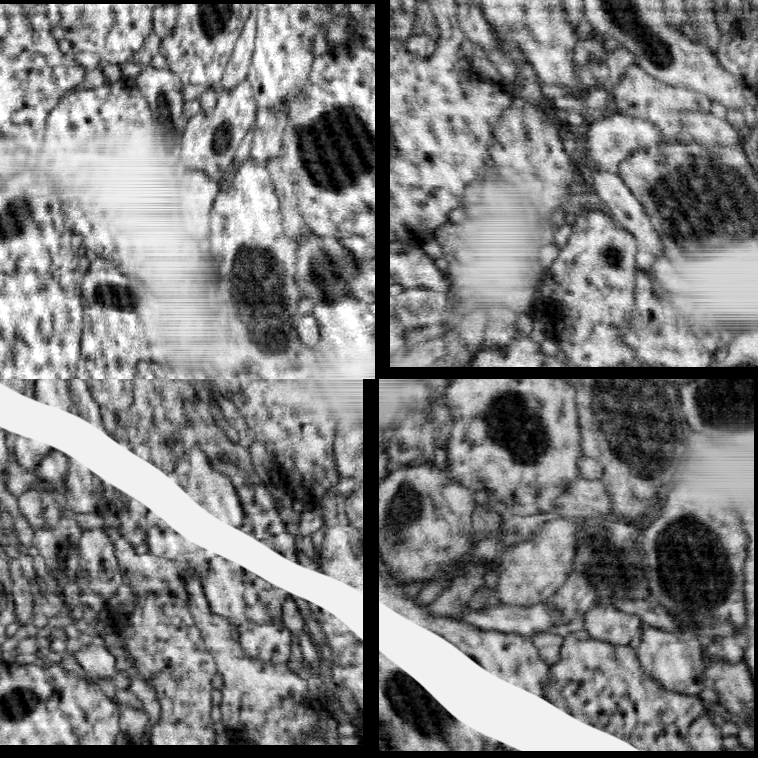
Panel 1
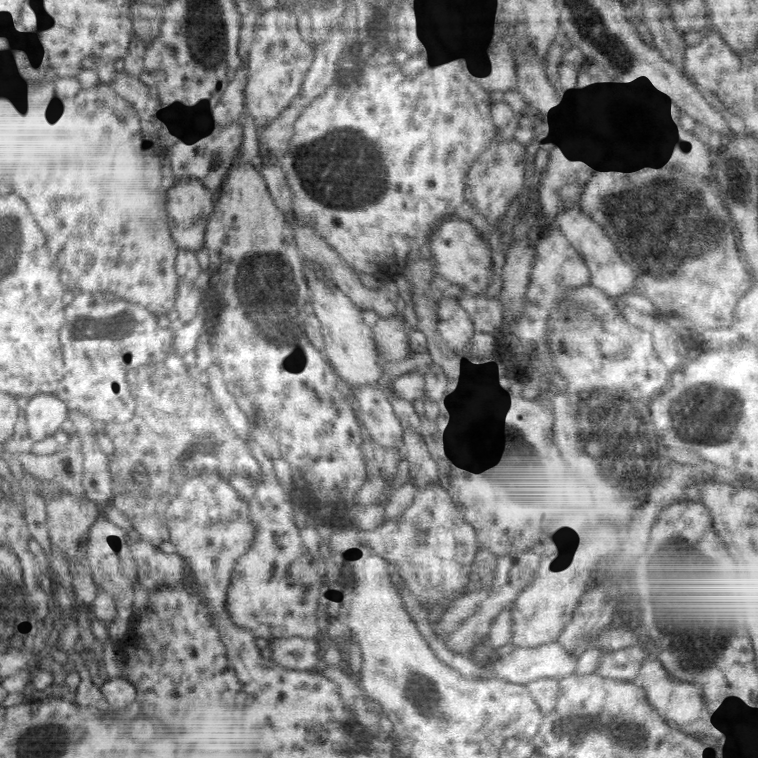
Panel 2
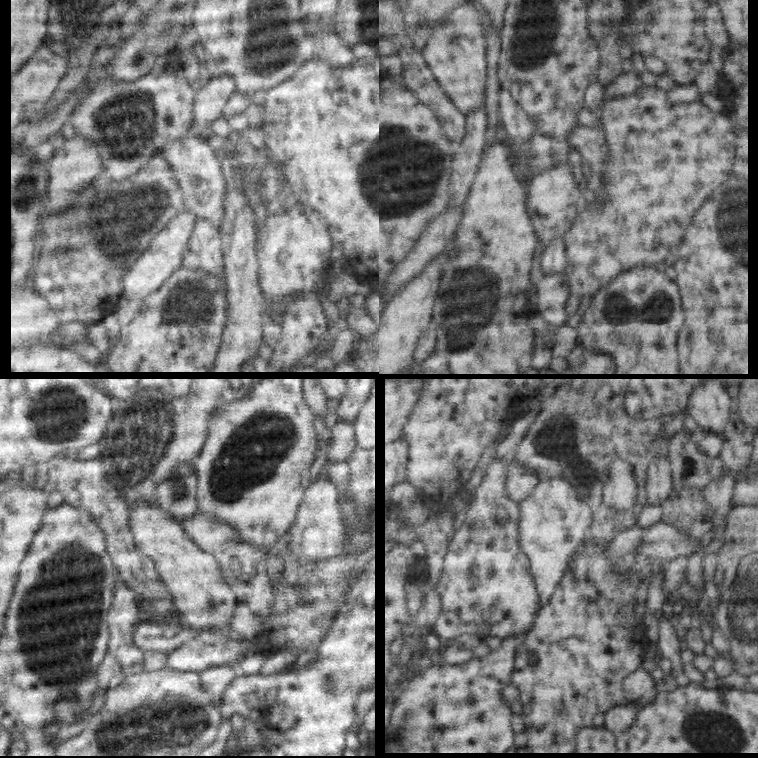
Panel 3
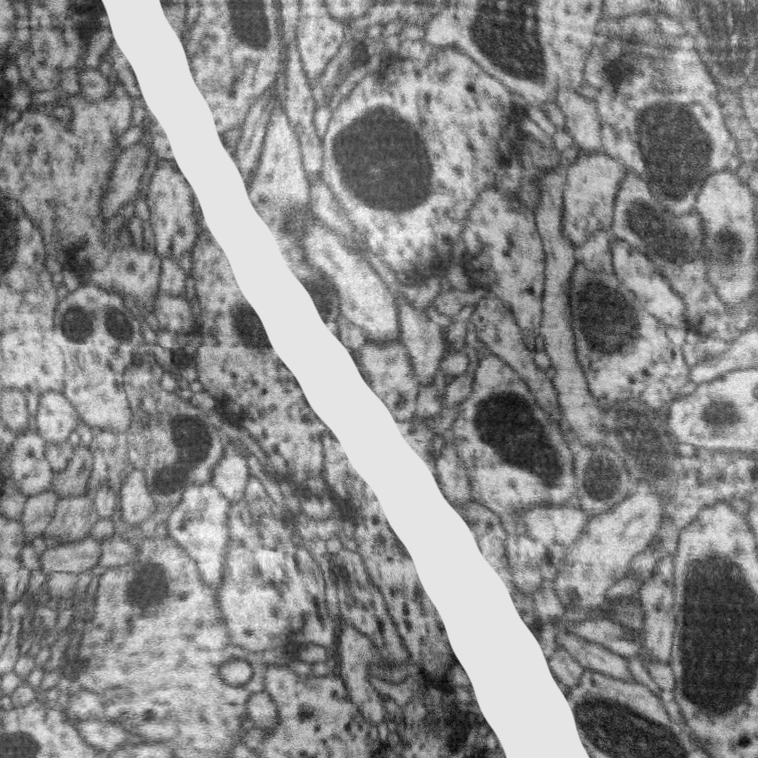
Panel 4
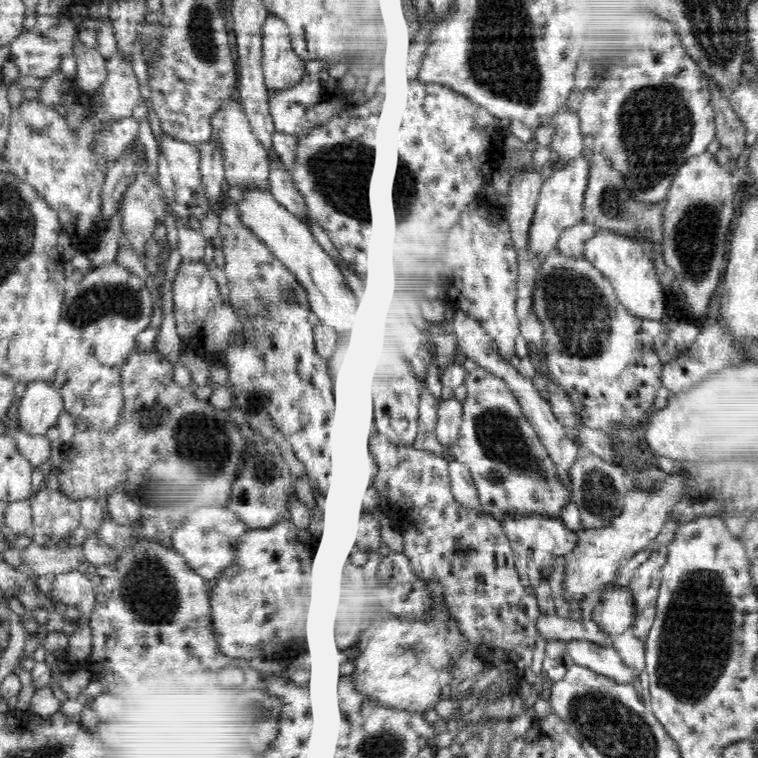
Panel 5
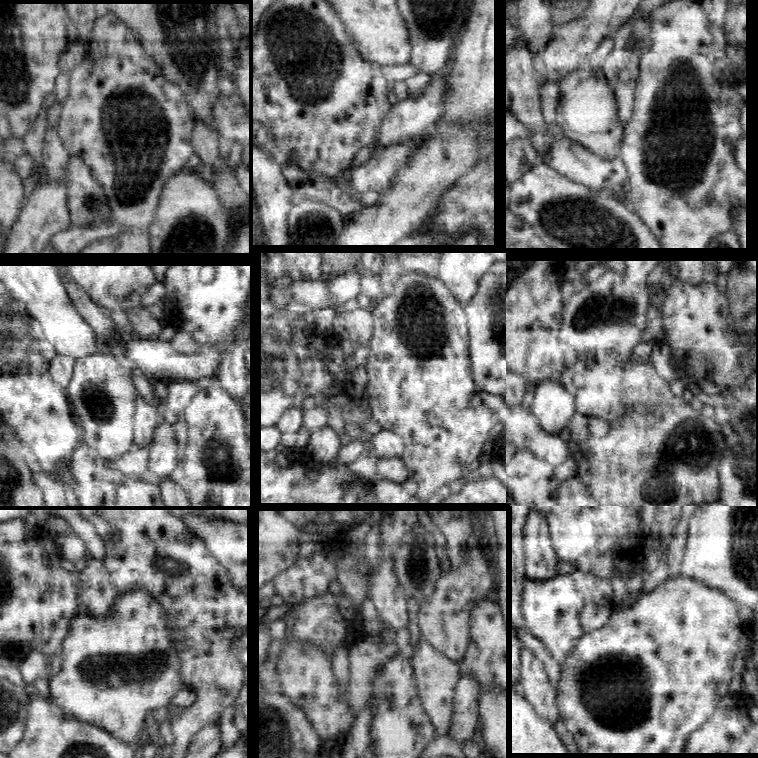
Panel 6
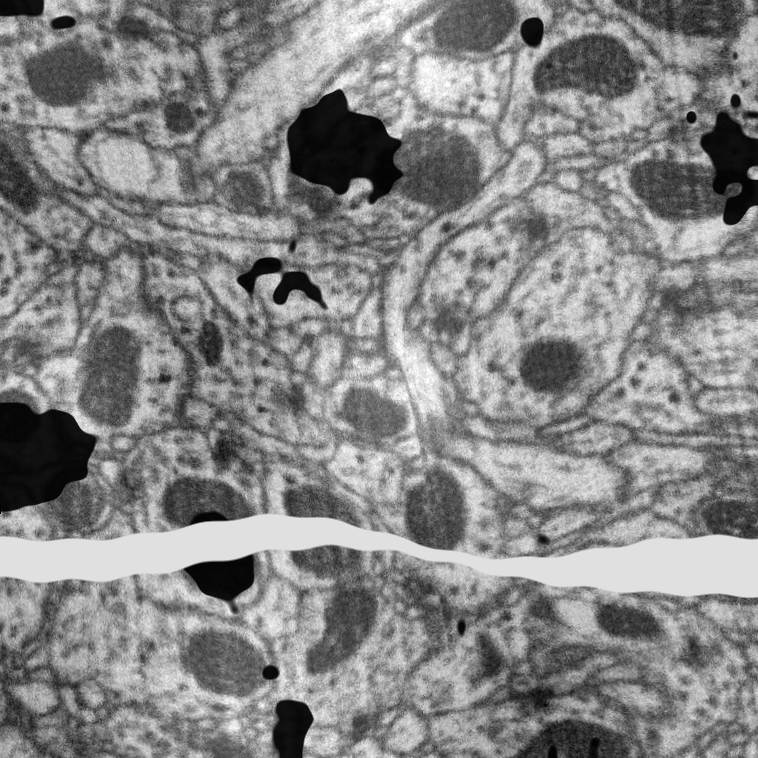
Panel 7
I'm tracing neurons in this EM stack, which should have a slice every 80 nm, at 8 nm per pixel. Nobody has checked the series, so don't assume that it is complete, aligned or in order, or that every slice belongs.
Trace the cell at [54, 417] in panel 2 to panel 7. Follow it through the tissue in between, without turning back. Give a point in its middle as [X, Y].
[408, 731]

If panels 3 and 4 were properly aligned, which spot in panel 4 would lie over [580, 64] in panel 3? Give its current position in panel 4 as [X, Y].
[204, 43]

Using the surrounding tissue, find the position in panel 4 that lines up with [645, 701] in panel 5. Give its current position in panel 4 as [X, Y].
[669, 716]

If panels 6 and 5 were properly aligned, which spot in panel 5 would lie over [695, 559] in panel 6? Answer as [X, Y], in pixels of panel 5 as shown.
[437, 67]

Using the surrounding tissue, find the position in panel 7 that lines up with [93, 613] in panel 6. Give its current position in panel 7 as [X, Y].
[167, 408]

